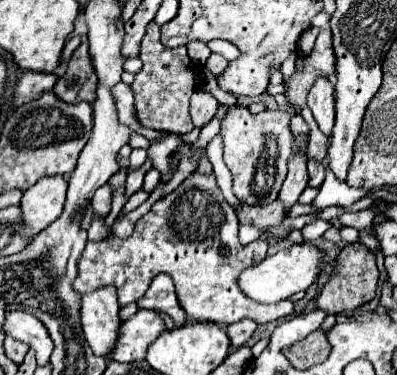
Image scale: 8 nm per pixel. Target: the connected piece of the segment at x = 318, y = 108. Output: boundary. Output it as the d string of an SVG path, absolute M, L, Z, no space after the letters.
M316 79L308 93L308 107L312 109L322 133L330 135L334 127L334 83L330 79Z

